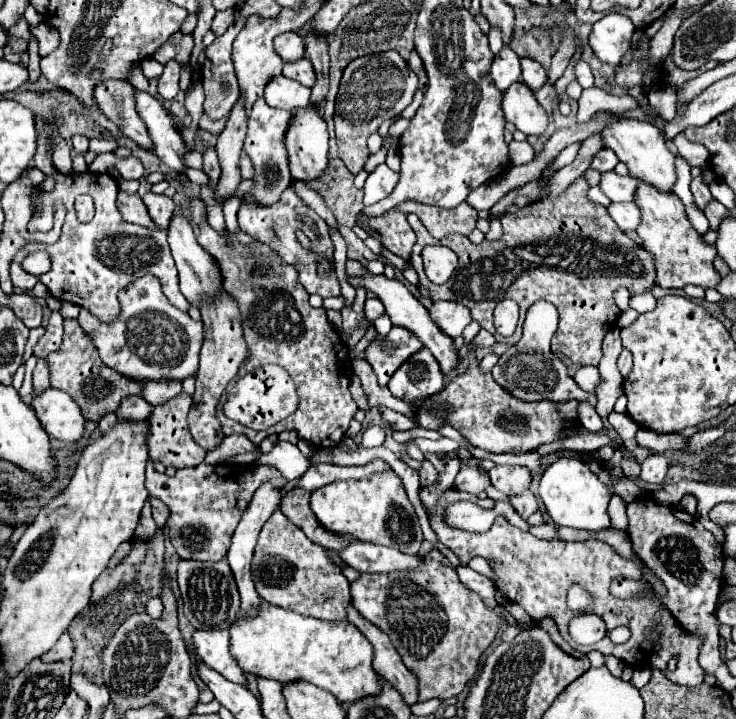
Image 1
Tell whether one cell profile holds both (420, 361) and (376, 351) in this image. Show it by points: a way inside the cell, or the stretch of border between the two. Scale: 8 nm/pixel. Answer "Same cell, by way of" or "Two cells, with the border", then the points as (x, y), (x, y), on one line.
Two cells, with the border (387, 387), (391, 376), (399, 369), (399, 366), (407, 358), (415, 354), (416, 351), (422, 350), (424, 347)

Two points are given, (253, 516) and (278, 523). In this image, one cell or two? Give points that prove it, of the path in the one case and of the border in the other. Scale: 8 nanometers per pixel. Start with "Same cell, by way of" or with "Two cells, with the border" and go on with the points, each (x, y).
Two cells, with the border (262, 601), (262, 598), (255, 590), (255, 585), (251, 578), (252, 557), (261, 528), (271, 517), (271, 514), (278, 509)

